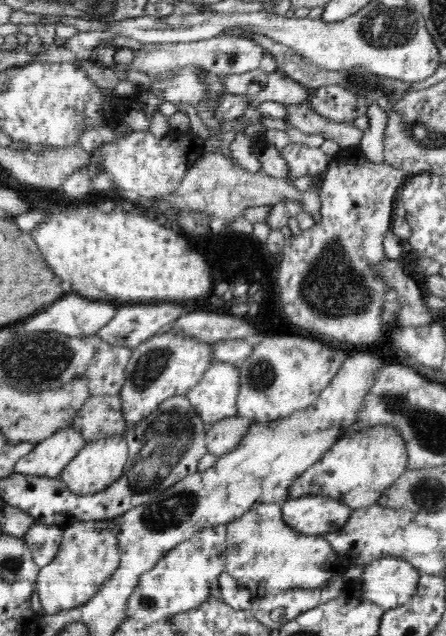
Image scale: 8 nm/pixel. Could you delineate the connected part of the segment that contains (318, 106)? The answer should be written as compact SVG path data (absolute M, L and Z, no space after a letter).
M330 85L311 90L308 104L318 115L332 122L342 123L362 117L369 108L370 101L351 90Z

